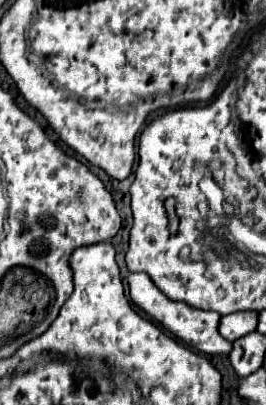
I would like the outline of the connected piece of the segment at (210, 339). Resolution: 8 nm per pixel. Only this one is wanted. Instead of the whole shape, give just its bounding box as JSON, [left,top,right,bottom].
[129,272,231,354]

